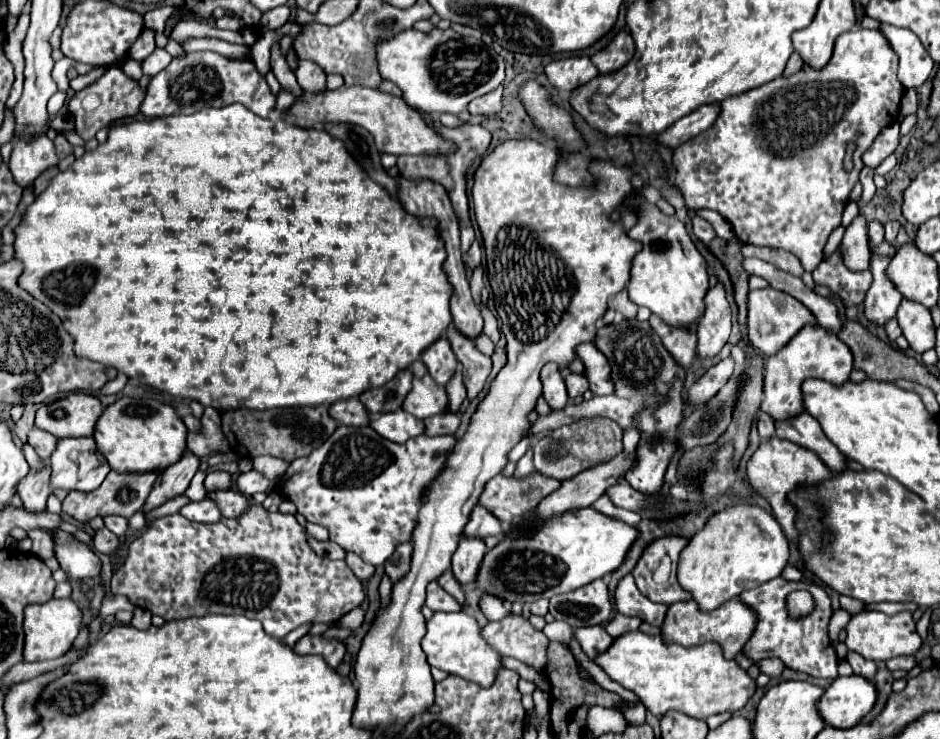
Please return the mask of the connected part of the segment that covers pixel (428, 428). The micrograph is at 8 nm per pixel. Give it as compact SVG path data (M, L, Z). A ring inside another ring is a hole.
M443 411L441 415L433 415L429 419L425 419L425 435L453 435L459 427L459 421L461 417L457 413L449 413L449 411Z

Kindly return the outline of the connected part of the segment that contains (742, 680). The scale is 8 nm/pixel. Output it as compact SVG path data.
M627 631L613 639L613 643L591 659L609 679L633 691L639 703L655 717L667 711L681 711L695 719L707 719L723 711L739 711L755 693L755 681L735 661L727 661L717 643L697 647L665 645L659 635L645 635L641 631Z

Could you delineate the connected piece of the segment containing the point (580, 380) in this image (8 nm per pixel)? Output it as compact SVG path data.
M569 373L569 375L565 377L565 385L567 385L567 393L569 393L571 399L581 397L581 395L589 389L585 375L579 375L579 373Z

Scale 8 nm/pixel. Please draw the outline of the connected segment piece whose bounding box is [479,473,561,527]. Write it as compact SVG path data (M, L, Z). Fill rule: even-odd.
M497 475L487 481L483 493L479 495L479 505L493 513L503 527L509 527L521 519L521 513L535 507L545 495L559 489L561 481L533 475L533 479L513 479Z

